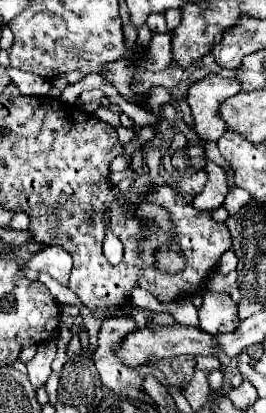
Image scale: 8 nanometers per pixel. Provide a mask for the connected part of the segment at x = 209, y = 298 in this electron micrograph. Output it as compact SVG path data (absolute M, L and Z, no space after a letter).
M206 291L202 297L202 307L198 309L200 329L206 333L228 333L238 327L238 307L230 299L230 295L224 293L212 293Z

